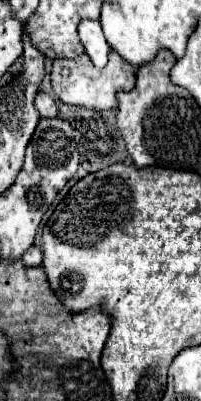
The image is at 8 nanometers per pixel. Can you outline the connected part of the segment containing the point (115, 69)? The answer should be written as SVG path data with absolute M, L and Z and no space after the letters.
M115 52L109 54L109 62L105 68L97 70L89 56L79 56L73 60L55 60L53 62L53 72L51 72L51 86L55 96L69 104L69 106L81 106L81 108L89 108L95 112L105 112L105 110L115 110L117 108L117 92L131 92L135 86L135 70L131 68L131 64L125 64L121 60L121 56L117 56Z

